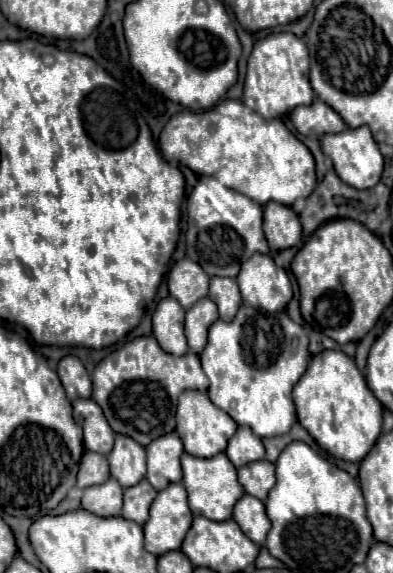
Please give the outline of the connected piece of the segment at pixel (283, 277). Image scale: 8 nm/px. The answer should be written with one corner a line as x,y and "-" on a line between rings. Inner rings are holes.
267,254
251,256
245,264
241,264
237,284
243,302
265,312
283,310
293,296
287,272
277,268
273,258

